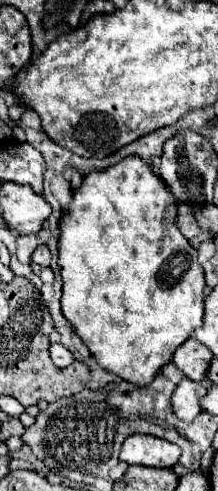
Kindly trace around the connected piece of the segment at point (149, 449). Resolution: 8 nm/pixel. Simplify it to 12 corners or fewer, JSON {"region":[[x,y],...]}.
{"region":[[130,434],[120,460],[172,468],[180,448],[150,434]]}

